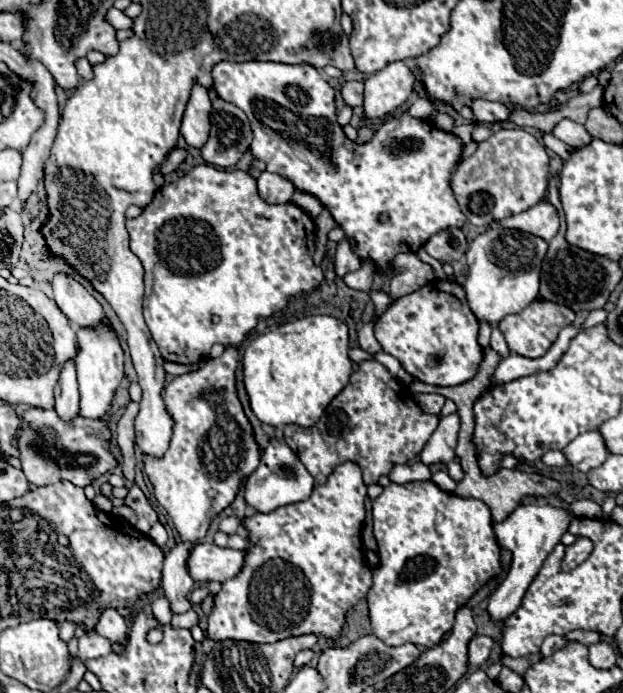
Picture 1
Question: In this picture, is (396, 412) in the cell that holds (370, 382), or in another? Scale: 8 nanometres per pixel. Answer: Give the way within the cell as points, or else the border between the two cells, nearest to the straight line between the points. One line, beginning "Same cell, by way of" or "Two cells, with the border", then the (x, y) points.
Same cell, by way of (381, 412)

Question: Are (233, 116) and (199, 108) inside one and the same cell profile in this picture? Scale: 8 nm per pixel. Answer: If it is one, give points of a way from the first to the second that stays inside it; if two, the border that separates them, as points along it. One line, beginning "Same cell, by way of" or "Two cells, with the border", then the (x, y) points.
Two cells, with the border (200, 149), (208, 141), (209, 133), (211, 130), (211, 98), (209, 97), (209, 89)

